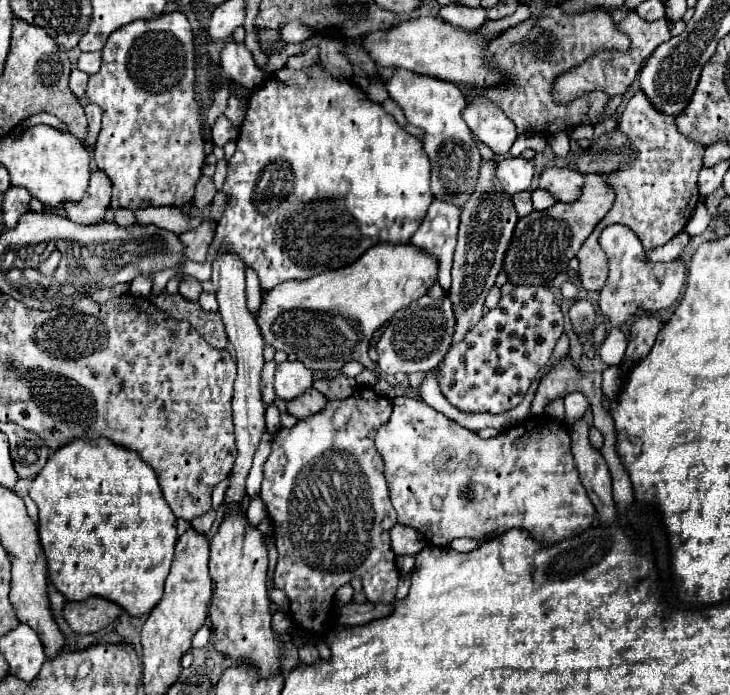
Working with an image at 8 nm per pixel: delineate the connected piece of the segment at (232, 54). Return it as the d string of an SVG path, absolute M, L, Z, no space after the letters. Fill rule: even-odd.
M227 41L221 49L221 63L231 81L247 89L257 89L263 83L263 71L255 65L251 51L245 47L245 43Z

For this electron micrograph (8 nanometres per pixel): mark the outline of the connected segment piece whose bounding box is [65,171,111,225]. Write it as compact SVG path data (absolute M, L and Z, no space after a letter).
M93 171L87 193L79 203L65 203L65 213L73 223L81 225L97 225L105 221L105 213L109 209L111 183L101 171Z

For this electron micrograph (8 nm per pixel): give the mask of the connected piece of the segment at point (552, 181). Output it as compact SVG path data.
M545 169L539 175L539 187L555 195L563 203L573 203L583 191L583 175L571 169Z

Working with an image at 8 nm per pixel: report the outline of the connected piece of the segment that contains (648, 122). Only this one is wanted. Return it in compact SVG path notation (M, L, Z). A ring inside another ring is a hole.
M637 91L627 103L621 115L621 121L617 123L617 129L621 129L629 137L631 145L637 151L637 159L631 161L627 169L621 169L609 175L599 175L603 181L607 181L615 189L617 199L611 211L601 219L601 223L593 229L593 233L587 237L587 241L577 253L579 279L583 289L587 291L599 291L609 275L607 255L599 247L599 235L605 227L617 225L617 223L629 227L633 233L637 233L639 241L649 251L665 245L669 239L681 233L695 205L699 203L697 175L703 167L705 147L681 135L673 117L655 111L655 107L647 103L647 97L641 91Z

